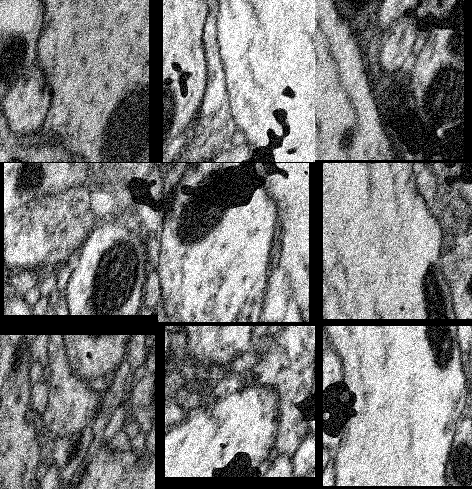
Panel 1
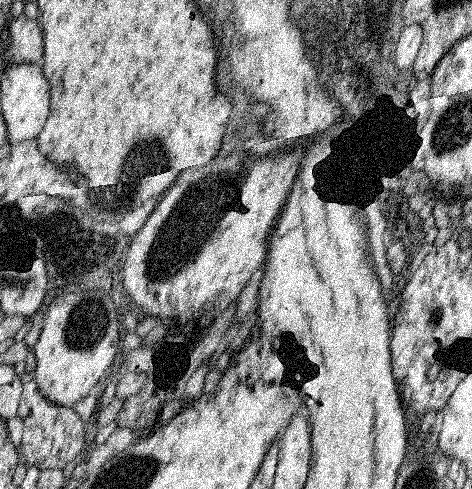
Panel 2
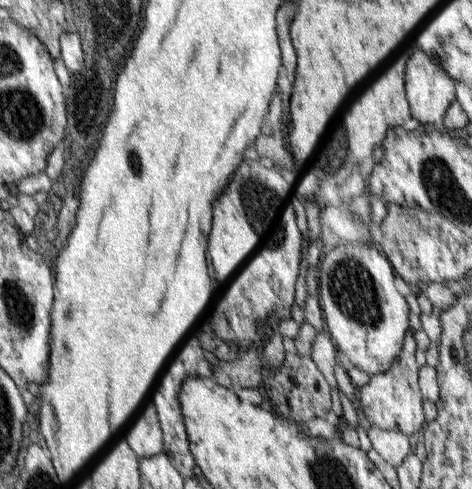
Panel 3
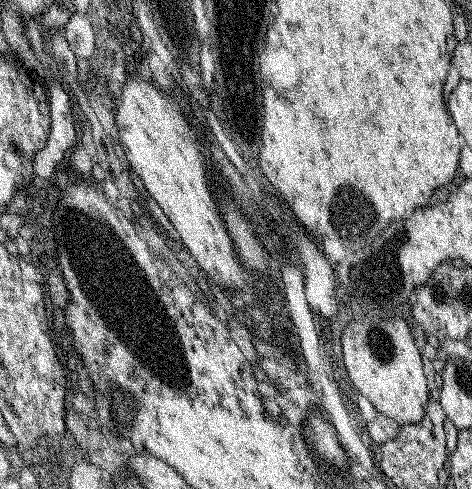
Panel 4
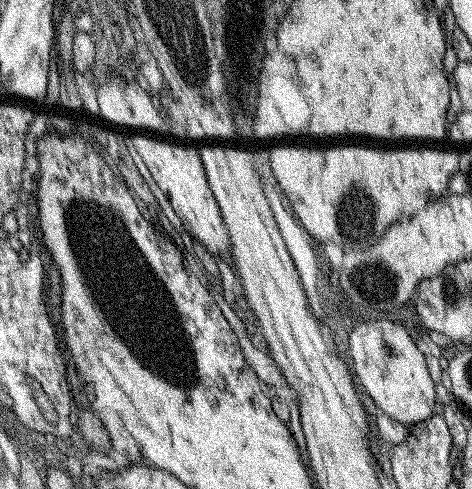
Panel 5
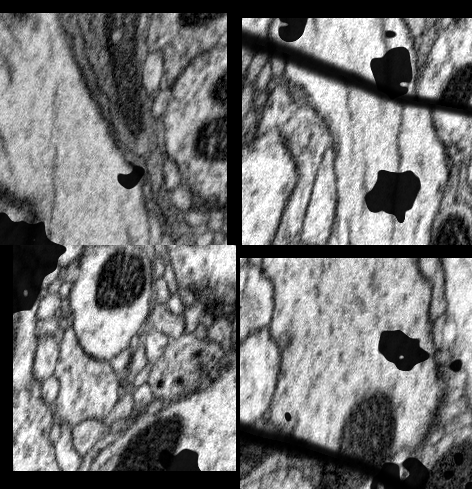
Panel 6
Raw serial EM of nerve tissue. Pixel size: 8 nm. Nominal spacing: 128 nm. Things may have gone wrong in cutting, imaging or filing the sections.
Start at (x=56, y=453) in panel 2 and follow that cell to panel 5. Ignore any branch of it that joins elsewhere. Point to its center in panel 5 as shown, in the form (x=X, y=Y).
(x=421, y=467)

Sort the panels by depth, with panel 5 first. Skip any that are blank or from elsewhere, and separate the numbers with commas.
5, 4, 2, 6, 3, 1

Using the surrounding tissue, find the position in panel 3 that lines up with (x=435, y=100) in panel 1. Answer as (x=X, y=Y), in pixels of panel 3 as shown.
(x=35, y=111)

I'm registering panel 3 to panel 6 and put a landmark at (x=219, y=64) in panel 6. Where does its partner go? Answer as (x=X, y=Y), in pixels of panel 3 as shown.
(x=9, y=46)

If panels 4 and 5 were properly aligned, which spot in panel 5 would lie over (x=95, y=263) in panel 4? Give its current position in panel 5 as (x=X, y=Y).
(x=96, y=247)

